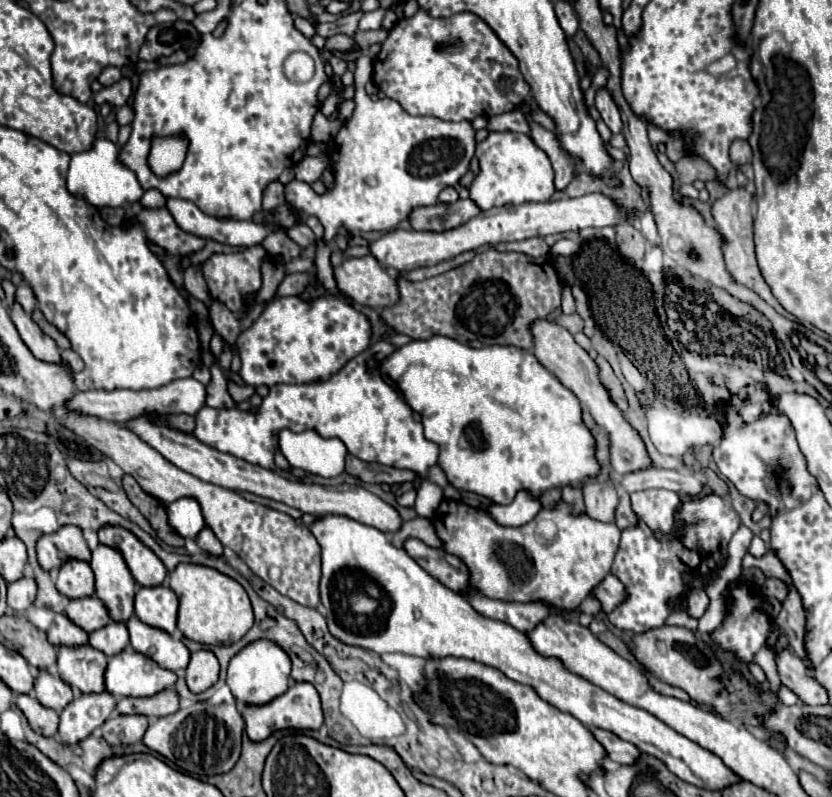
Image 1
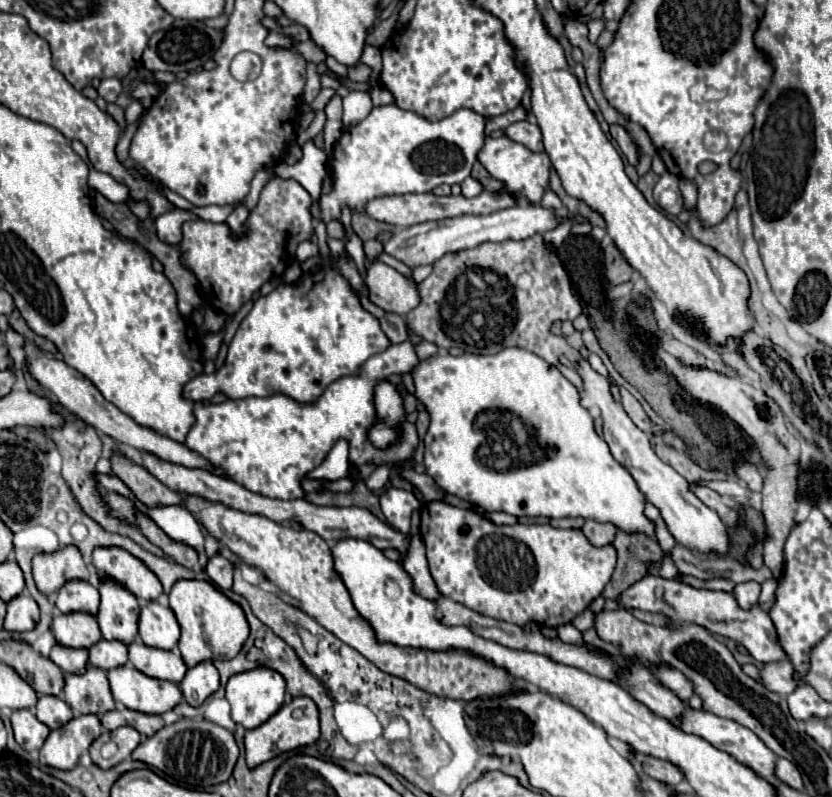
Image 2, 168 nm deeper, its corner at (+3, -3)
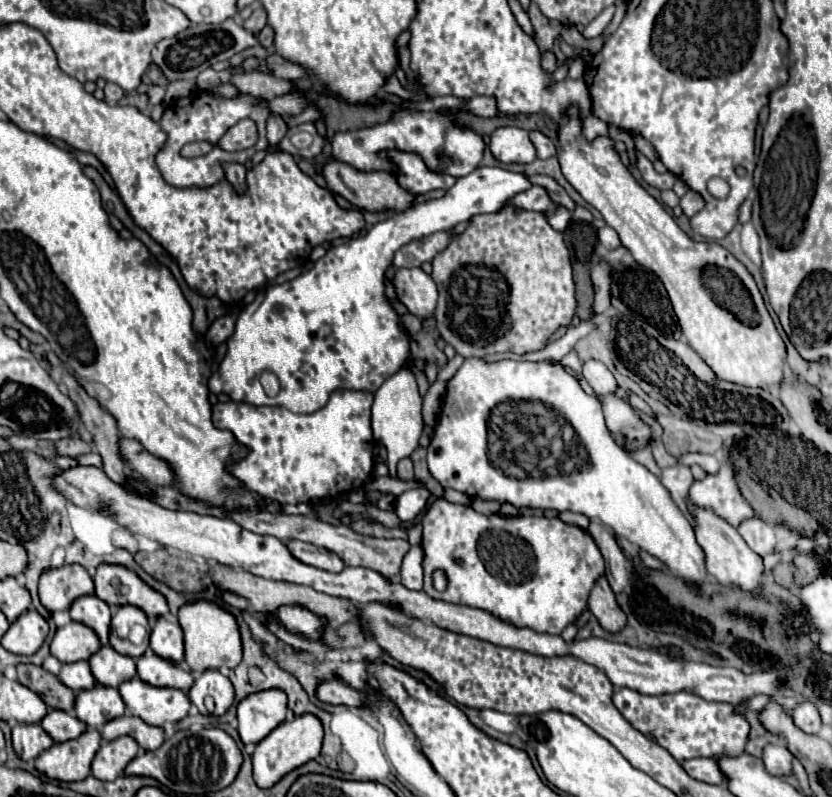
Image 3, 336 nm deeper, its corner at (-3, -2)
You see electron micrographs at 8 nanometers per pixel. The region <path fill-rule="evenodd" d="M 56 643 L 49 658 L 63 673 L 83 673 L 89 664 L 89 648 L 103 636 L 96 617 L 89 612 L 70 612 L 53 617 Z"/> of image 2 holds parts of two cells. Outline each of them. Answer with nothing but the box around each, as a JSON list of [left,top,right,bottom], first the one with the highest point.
[[52,612,103,648],[49,643,89,673]]

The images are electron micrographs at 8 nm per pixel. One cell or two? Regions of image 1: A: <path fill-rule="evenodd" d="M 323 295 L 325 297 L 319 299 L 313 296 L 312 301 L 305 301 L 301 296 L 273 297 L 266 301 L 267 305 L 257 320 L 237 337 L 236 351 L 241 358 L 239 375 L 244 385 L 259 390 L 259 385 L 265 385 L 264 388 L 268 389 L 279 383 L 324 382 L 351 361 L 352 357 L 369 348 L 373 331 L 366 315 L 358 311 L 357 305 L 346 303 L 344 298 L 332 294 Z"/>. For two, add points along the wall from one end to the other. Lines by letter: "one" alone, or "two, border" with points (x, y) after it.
A: one

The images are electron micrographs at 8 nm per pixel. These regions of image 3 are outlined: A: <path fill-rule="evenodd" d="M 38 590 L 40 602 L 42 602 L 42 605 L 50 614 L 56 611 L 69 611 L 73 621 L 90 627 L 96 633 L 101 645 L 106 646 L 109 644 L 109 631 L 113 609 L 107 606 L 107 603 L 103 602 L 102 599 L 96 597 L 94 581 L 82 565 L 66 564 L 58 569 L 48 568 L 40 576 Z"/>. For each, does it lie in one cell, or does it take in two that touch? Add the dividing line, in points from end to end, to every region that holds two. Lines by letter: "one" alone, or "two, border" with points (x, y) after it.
A: two, border (94, 594), (84, 594), (76, 598), (69, 606), (69, 610)

